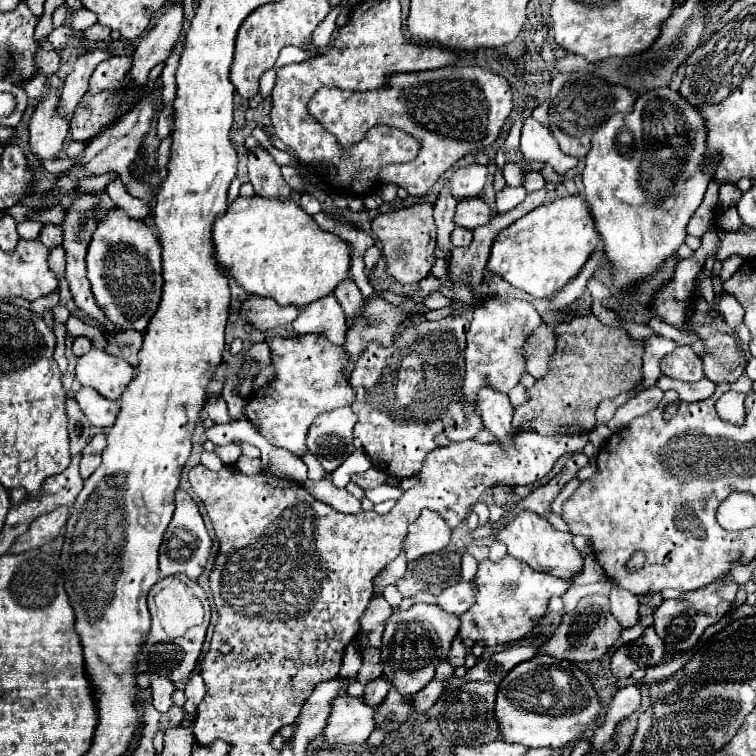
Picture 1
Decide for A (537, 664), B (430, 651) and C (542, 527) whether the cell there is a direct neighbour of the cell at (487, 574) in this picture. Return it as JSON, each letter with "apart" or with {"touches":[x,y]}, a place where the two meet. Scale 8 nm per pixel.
{"A":"apart","B":{"touches":[460,625]},"C":{"touches":[537,569]}}

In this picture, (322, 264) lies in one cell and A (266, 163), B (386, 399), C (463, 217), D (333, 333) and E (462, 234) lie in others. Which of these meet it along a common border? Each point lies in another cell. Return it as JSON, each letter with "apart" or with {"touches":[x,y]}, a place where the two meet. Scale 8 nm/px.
{"A":{"touches":[271,199]},"B":"apart","C":"apart","D":{"touches":[316,300]},"E":"apart"}

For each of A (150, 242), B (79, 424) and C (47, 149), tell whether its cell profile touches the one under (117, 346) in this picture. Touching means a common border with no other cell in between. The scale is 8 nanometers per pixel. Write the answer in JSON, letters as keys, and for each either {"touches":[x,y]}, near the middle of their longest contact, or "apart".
{"A":{"touches":[133,329]},"B":"apart","C":"apart"}

